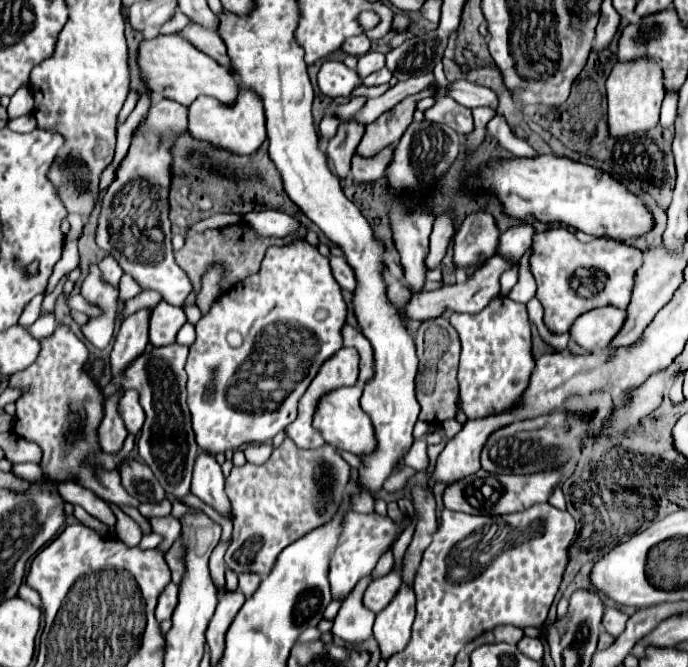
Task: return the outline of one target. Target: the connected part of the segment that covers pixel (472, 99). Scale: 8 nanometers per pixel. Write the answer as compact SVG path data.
M468 80L452 82L450 84L450 96L466 108L476 108L476 106L488 106L492 110L498 108L498 96L494 90L472 84Z

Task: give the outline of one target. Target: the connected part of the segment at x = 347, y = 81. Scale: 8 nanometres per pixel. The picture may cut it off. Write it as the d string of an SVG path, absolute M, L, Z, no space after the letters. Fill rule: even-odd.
M326 60L318 72L318 86L330 98L350 98L352 90L362 86L362 78L356 70L350 70L346 64L336 60Z

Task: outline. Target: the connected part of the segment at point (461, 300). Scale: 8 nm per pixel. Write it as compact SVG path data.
M500 256L490 258L482 268L478 268L476 272L472 272L462 284L454 284L454 286L442 286L438 290L432 292L422 292L412 296L410 304L408 304L408 316L414 320L430 320L430 318L440 318L444 314L454 314L454 312L468 312L468 314L478 314L480 310L484 310L496 296L500 296L500 274L504 272L504 268L508 268L508 262Z

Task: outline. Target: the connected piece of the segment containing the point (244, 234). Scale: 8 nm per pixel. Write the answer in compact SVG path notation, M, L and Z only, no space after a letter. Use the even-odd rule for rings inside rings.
M240 222L240 224L232 224L232 226L224 226L224 228L216 228L216 230L206 230L202 234L188 236L184 248L180 252L176 252L176 264L190 276L190 280L194 284L194 292L190 294L186 304L194 304L196 292L200 290L202 274L208 270L208 266L212 266L216 262L224 264L224 268L226 268L226 284L234 286L240 280L244 280L244 278L248 278L248 276L252 276L252 274L256 274L260 270L260 264L262 264L262 258L264 258L268 246L288 244L288 242L292 242L296 238L304 238L304 234L306 234L306 226L302 226L300 232L294 238L292 236L286 236L286 238L258 238L254 234L254 230L246 222Z

